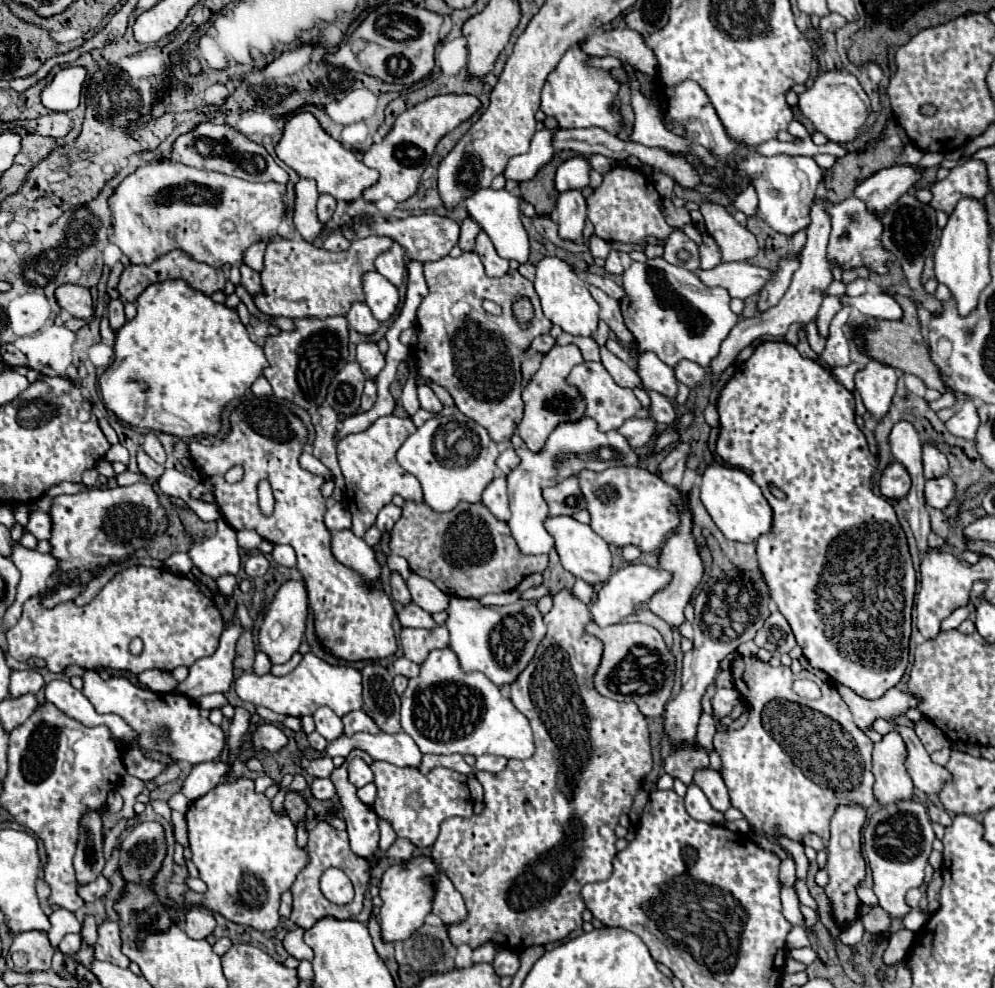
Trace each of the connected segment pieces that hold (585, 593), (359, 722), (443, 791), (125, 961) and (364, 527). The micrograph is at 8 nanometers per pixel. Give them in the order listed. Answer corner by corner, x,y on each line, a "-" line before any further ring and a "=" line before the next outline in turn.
577,580
577,598
579,598
581,602
589,604
591,598
593,598
593,592
595,592
595,588
589,586
589,582
581,582
581,580
=
353,710
345,714
343,724
345,724
345,734
357,734
357,732
379,734
381,732
377,730
377,724
373,722
373,718
369,718
369,714
365,714
363,710
=
375,760
371,764
375,774
377,798
373,804
375,814
387,820
399,838
411,840
417,848
427,848
439,834
439,824
449,816
473,816
473,800
467,788
467,776
449,768
433,768
423,774
419,768
399,768
389,762
=
103,922
97,930
95,942
95,958
103,962
111,962
115,966
129,966
129,958
121,952
121,938
117,922
=
393,414
389,416
381,416
377,418
367,430
359,432
359,434
349,434
345,438
341,438
337,442
337,458
339,458
339,466
343,470
343,478
345,478
345,504
353,516
353,526
351,530
357,530
357,536
363,536
373,524
375,524
375,518
377,518
377,512
389,504
393,500
395,494
401,494
405,500
411,500
411,502
423,502
421,498
421,484
417,482
417,478
413,478
409,472
405,472
397,460
395,460
395,454
397,450
401,448
401,444
407,440
407,436
411,436
415,432
415,424
411,422
411,418
397,418

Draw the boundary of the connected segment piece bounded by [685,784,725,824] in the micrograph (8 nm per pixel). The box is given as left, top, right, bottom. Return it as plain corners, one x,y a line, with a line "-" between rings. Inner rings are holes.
689,784
689,790
685,794
685,808
689,812
691,818
707,822
707,824
723,824
723,814
713,810
713,806
709,806
709,800
705,798
703,790
697,784

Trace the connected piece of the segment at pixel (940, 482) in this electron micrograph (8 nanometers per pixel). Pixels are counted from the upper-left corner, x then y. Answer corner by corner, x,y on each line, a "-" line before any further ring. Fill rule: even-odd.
949,476
925,480
925,502
931,508
941,506
941,510
955,498
955,484

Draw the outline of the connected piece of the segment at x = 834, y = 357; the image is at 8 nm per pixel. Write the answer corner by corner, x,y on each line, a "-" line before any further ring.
843,306
835,318
831,320
831,326
829,326
829,338
827,338
827,346
819,358
819,362
825,366
825,368
835,368
835,366
847,366
851,364
849,360
849,338
845,334
845,326
847,326
847,320
849,320
849,306

